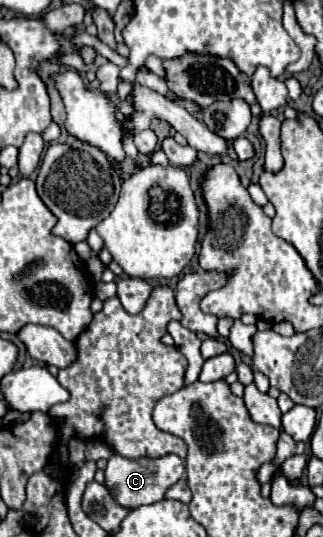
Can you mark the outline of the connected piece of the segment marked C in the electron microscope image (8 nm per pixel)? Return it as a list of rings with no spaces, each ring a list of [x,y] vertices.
[[[112,450],[112,456],[108,458],[108,466],[104,474],[104,485],[113,494],[116,502],[122,504],[124,508],[134,510],[142,504],[154,504],[154,502],[164,500],[166,490],[184,476],[184,460],[176,454],[166,454],[164,458],[130,460],[130,458],[118,456],[118,452]]]

